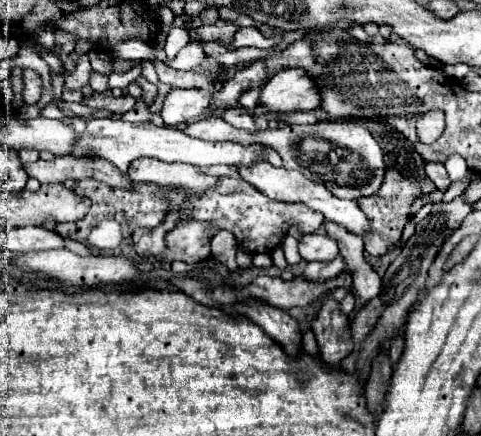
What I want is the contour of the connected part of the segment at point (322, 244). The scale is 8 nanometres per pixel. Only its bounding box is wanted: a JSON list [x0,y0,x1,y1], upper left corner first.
[298,235,340,261]

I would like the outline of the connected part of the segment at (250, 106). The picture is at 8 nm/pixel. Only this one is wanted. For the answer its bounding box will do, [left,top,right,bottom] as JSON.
[240,89,260,113]

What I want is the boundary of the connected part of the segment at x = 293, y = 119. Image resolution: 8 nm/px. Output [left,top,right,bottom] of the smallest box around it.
[280,113,320,125]

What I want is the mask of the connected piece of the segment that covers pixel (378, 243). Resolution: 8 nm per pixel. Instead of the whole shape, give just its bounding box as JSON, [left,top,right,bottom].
[358,169,420,257]

